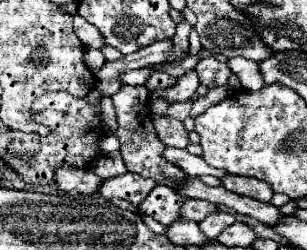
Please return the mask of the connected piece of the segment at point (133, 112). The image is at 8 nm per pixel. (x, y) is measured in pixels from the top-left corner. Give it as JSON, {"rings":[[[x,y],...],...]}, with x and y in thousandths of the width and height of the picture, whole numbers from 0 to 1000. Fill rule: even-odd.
{"rings":[[[401,344],[375,384],[368,384],[368,416],[381,440],[381,480],[388,480],[388,512],[375,528],[375,544],[394,568],[394,608],[401,608],[401,648],[414,664],[420,688],[472,704],[472,712],[498,712],[518,736],[564,736],[577,728],[577,712],[609,712],[596,680],[577,680],[577,664],[537,648],[524,632],[524,600],[537,600],[537,584],[511,560],[511,536],[498,520],[492,472],[485,472],[485,368],[466,344]]]}

